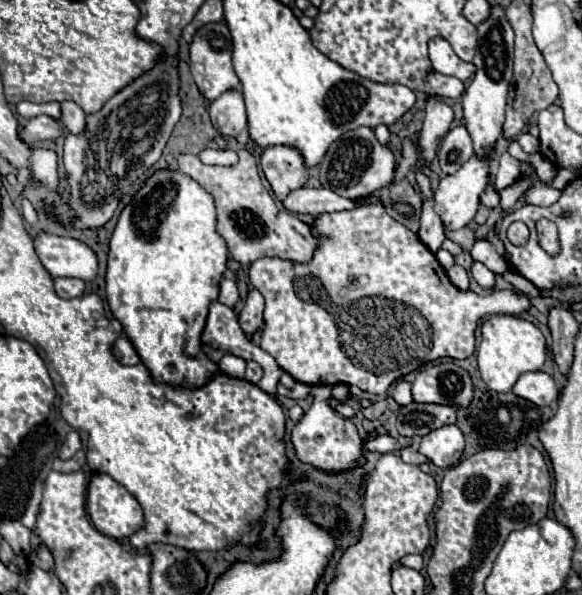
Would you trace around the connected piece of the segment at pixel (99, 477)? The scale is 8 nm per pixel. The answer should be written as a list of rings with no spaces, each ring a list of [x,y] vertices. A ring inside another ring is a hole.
[[[94,474],[88,482],[88,492],[86,492],[86,512],[88,518],[92,520],[92,524],[106,536],[110,538],[130,538],[134,532],[144,528],[144,512],[142,506],[138,504],[138,500],[118,482],[114,482],[114,478],[110,478],[108,474]]]

